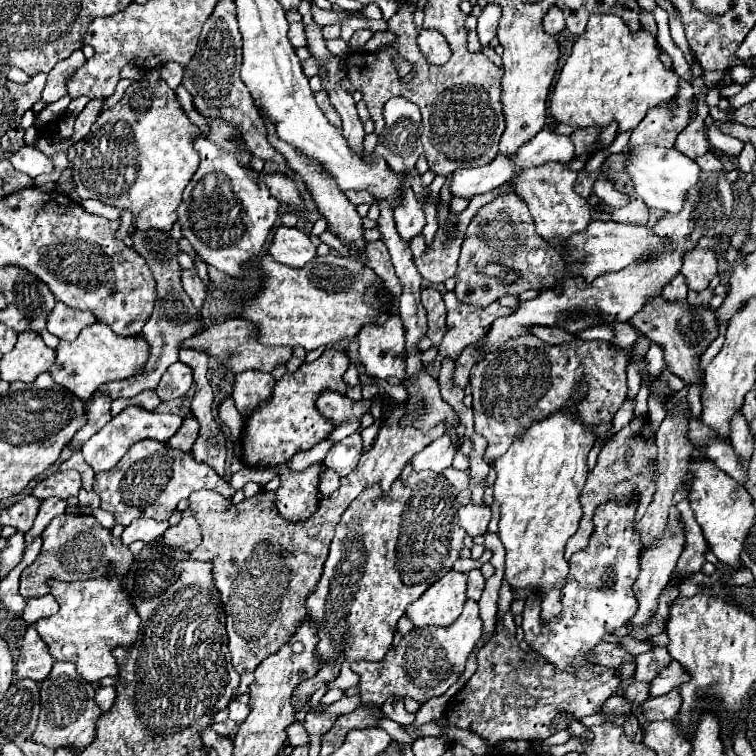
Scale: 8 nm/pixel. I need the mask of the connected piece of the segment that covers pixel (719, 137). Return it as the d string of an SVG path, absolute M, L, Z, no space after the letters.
M712 125L712 127L708 129L708 141L710 141L710 145L712 145L716 151L720 151L720 153L724 153L724 155L728 155L728 157L738 157L740 151L742 151L742 147L744 147L744 143L742 143L740 139L722 133L722 131L718 129L718 125Z

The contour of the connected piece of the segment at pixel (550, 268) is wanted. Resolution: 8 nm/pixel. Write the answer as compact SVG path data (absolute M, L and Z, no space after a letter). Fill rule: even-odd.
M502 193L498 195L498 199L490 201L490 205L478 209L476 217L470 221L466 229L456 271L454 293L462 303L484 307L498 301L506 293L520 295L528 289L548 289L558 279L564 279L564 267L566 265L562 263L560 253L554 251L554 247L548 241L542 241L542 237L538 237L532 215L524 201L516 193ZM490 261L502 261L502 265L506 265L508 269L518 269L522 281L516 281L514 285L502 285L502 281L494 281L480 275L478 269L482 269Z

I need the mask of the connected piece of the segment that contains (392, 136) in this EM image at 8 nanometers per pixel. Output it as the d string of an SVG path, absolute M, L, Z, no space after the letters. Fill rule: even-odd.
M394 97L384 105L386 127L378 135L374 153L382 155L390 169L412 171L422 149L422 117L420 109L404 97Z

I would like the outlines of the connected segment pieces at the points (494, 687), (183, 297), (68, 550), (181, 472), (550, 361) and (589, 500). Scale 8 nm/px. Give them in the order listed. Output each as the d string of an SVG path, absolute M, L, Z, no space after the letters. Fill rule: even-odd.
M510 611L498 619L494 637L478 651L476 659L478 659L476 673L470 677L470 681L464 685L464 689L460 693L456 693L456 697L448 703L444 715L442 715L442 719L438 719L438 723L474 731L474 733L482 735L490 745L496 745L498 741L504 741L504 739L544 741L552 733L566 729L570 719L574 719L574 717L580 719L584 715L600 713L606 699L612 697L620 685L618 669L602 667L602 665L578 665L576 669L562 671L554 663L546 661L546 657L542 657L540 653L522 651L516 641L516 625L514 625ZM560 715L568 715L568 719L558 721Z
M136 231L134 233L134 249L146 259L148 267L154 273L156 287L158 287L158 297L156 297L156 307L148 323L144 325L144 335L150 345L150 361L146 361L146 373L138 373L138 377L122 379L122 381L112 381L102 385L102 393L108 393L112 399L118 397L134 397L140 391L146 389L156 389L162 373L178 361L178 345L192 337L196 331L204 329L204 317L194 309L190 297L184 293L182 283L180 283L180 265L178 265L178 241L172 239L166 231Z
M58 515L50 521L50 525L42 533L44 545L38 555L38 559L22 571L20 577L20 593L22 597L42 597L48 591L48 579L56 581L80 581L80 579L94 579L102 577L104 573L112 571L118 573L120 577L126 575L130 563L132 563L132 553L130 549L116 539L110 529L104 529L94 515Z
M138 441L134 443L126 457L114 469L94 475L94 491L102 499L102 509L110 511L116 517L116 523L128 527L134 519L150 517L156 521L166 521L176 511L180 499L190 497L190 493L210 489L222 497L232 499L236 489L228 481L218 477L208 465L196 463L192 453L172 449L168 443L158 441Z
M534 335L514 337L502 343L502 347L498 347L496 351L488 351L486 357L482 357L482 361L478 361L478 365L474 365L474 369L470 371L472 397L474 397L472 411L474 411L476 433L480 433L488 441L484 459L488 463L494 463L496 457L506 453L506 449L510 447L510 439L518 431L526 429L530 423L538 419L552 415L556 409L562 409L566 401L574 395L578 381L582 379L586 379L590 389L588 389L588 397L582 403L578 403L578 415L586 425L590 425L596 431L598 437L602 437L610 429L614 413L620 409L620 405L626 399L628 387L626 387L626 355L624 353L614 353L614 349L610 349L606 341L574 339L562 345L548 345Z
M642 417L642 419L634 419L630 421L624 429L620 429L602 449L600 457L598 457L598 465L594 467L594 471L588 475L588 481L580 493L580 505L584 509L584 515L580 519L580 527L578 531L574 533L574 537L570 537L568 545L566 545L566 553L564 557L570 559L572 553L576 553L578 549L582 549L584 545L588 545L588 539L592 535L592 515L596 511L596 507L600 507L602 503L606 503L608 499L616 499L616 501L626 501L630 499L630 495L636 493L642 493L638 499L638 511L636 511L636 521L640 521L640 517L646 513L646 507L650 505L652 501L652 495L656 491L656 467L658 467L658 461L656 461L656 455L658 455L658 449L656 449L656 443L654 443L654 431L650 427L650 421L648 417Z

